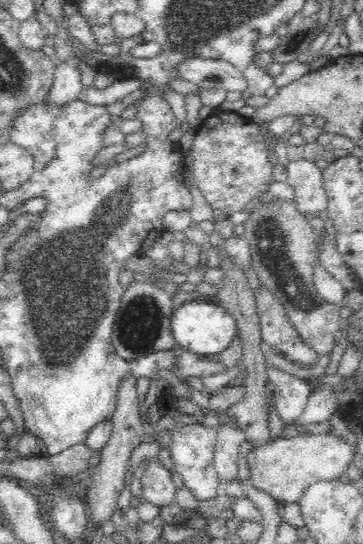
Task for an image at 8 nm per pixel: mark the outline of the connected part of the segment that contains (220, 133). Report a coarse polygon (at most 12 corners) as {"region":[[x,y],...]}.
{"region":[[216,110],[196,128],[194,184],[240,212],[276,180],[260,126]]}

